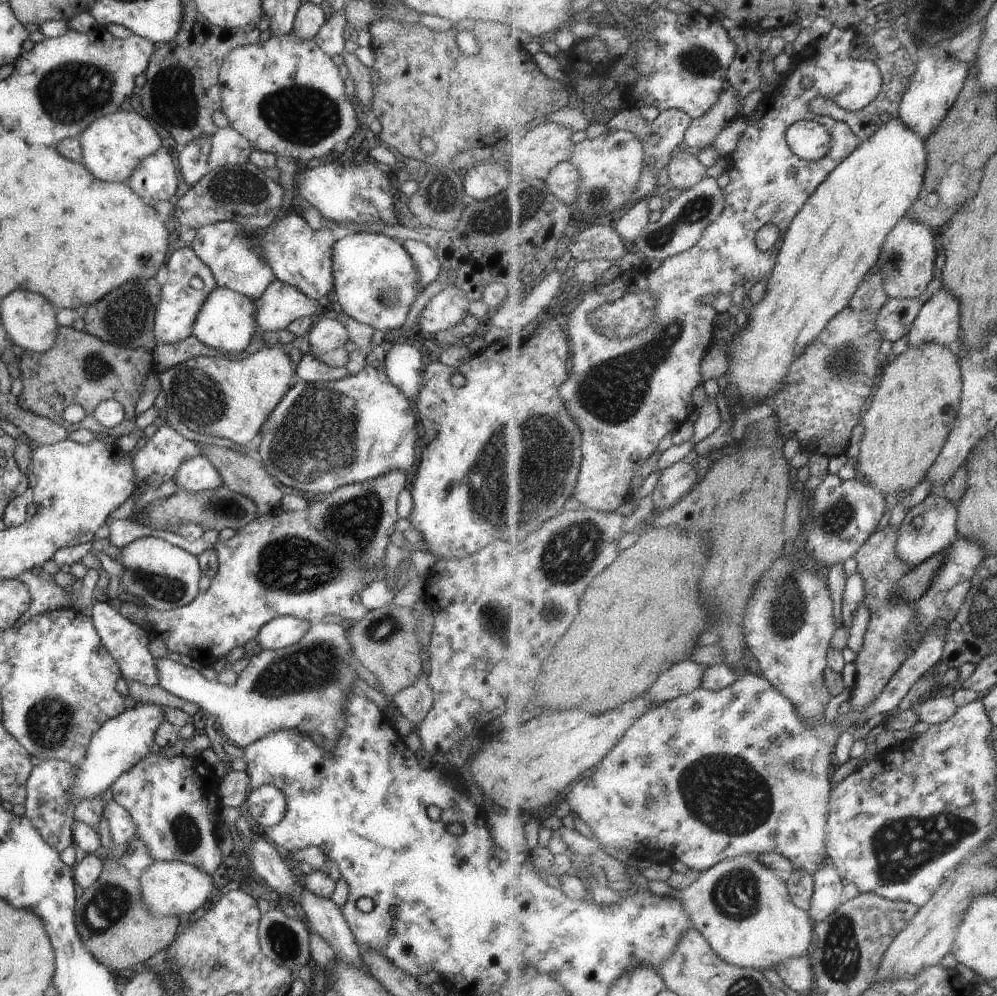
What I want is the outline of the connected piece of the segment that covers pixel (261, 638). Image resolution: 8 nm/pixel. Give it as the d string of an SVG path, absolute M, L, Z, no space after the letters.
M289 615L276 616L263 624L254 636L258 642L257 649L280 649L281 647L296 643L303 636L310 623L308 620L298 619Z

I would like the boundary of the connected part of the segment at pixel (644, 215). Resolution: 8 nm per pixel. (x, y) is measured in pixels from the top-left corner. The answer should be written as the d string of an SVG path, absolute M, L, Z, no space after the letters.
M649 198L641 199L629 209L623 211L613 224L617 232L627 244L634 249L634 240L638 234L649 224Z

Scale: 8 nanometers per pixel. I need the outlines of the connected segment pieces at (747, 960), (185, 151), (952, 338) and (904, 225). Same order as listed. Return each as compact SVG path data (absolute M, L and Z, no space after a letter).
M741 855L718 862L703 872L693 884L679 889L677 898L683 901L694 928L706 936L719 958L739 968L776 970L785 961L810 956L815 941L815 924L809 912L794 903L785 875L767 868L756 856Z
M205 136L192 140L179 150L177 164L187 185L193 186L205 172L208 172L206 160L209 151L210 137Z
M943 288L929 299L911 325L908 346L937 343L956 348L962 334L961 302Z
M911 216L899 221L883 245L875 271L882 274L884 287L891 299L918 299L930 287L935 276L935 230Z

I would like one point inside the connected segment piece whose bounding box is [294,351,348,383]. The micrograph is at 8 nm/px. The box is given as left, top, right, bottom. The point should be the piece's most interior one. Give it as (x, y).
(309, 369)

